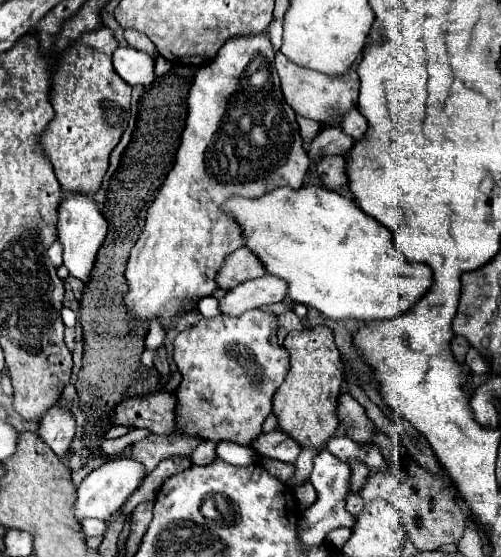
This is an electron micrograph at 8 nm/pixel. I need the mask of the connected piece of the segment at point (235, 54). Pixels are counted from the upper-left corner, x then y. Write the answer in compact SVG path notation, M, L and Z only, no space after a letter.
M266 33L250 37L232 37L222 45L216 59L194 75L188 95L188 117L182 133L176 161L166 175L158 197L148 209L146 227L134 247L126 267L126 279L130 291L124 297L126 307L142 321L160 317L168 329L172 321L182 313L182 303L196 301L212 295L216 287L216 273L222 267L226 255L242 247L242 235L238 225L220 211L222 203L230 195L262 197L264 193L288 185L292 189L302 187L304 175L310 167L310 157L304 149L304 141L298 131L296 113L282 101L280 79L274 69L274 47Z

